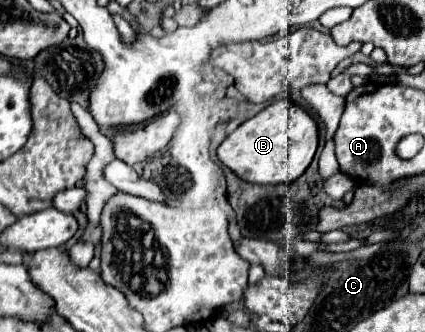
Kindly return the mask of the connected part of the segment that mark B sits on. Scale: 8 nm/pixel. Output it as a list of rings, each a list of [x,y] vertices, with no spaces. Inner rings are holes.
[[[279,99],[259,111],[255,117],[239,125],[217,149],[219,161],[229,167],[239,179],[255,185],[293,183],[305,173],[317,151],[317,123],[299,105],[289,99]]]

